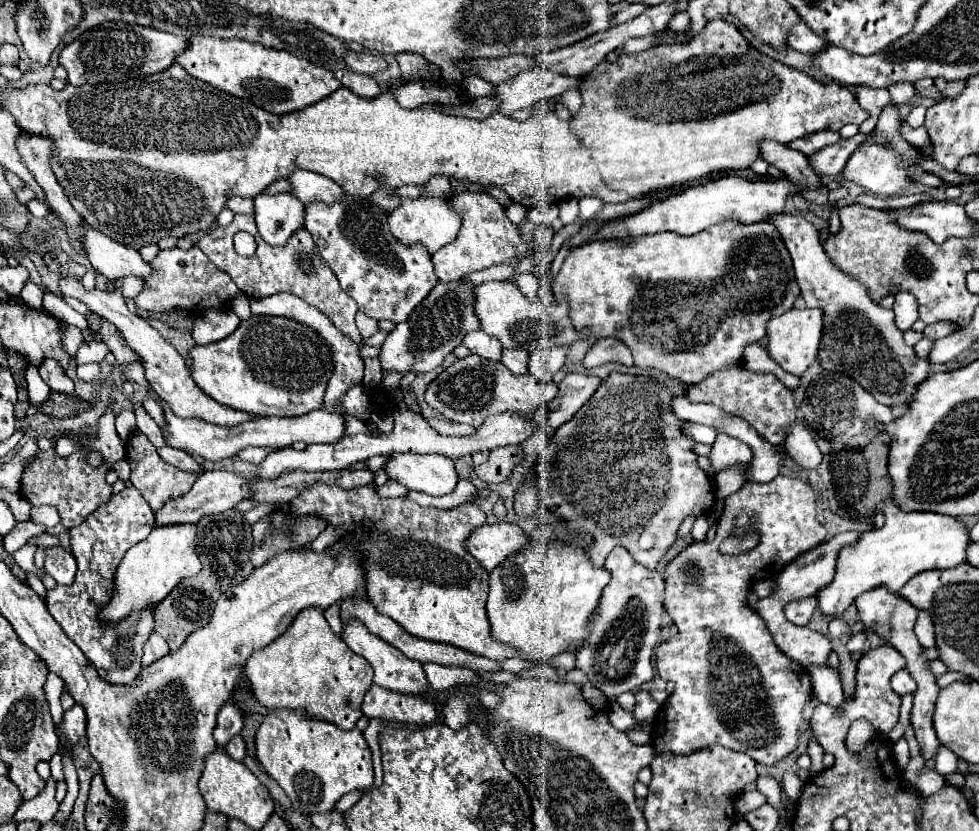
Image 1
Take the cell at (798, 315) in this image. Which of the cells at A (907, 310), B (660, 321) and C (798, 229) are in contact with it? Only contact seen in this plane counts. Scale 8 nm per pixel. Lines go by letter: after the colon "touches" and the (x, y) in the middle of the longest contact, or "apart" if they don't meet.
A: apart
B: touches (776, 316)
C: touches (822, 326)

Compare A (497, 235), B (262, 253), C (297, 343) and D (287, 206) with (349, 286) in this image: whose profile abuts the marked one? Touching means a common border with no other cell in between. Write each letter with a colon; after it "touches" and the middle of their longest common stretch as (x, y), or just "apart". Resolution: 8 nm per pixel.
A: touches (434, 268)
B: touches (330, 268)
C: apart
D: touches (303, 215)

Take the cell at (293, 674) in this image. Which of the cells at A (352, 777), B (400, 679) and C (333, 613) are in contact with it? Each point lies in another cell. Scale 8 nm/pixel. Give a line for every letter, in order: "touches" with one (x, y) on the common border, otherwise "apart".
A: touches (313, 716)
B: touches (360, 656)
C: touches (329, 625)

